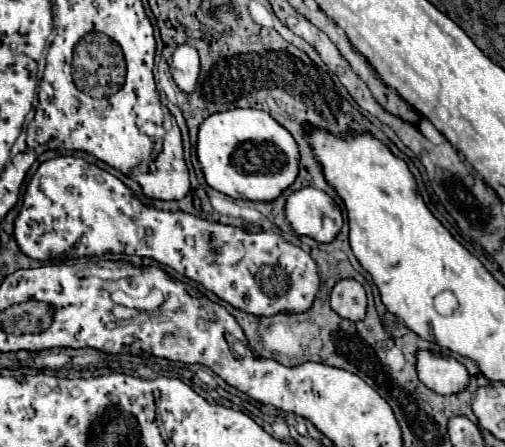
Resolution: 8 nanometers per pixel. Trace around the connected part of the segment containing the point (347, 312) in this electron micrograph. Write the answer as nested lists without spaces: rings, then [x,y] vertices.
[[[352,278],[336,282],[330,294],[330,304],[336,314],[346,320],[364,320],[366,314],[366,292],[364,286]]]

